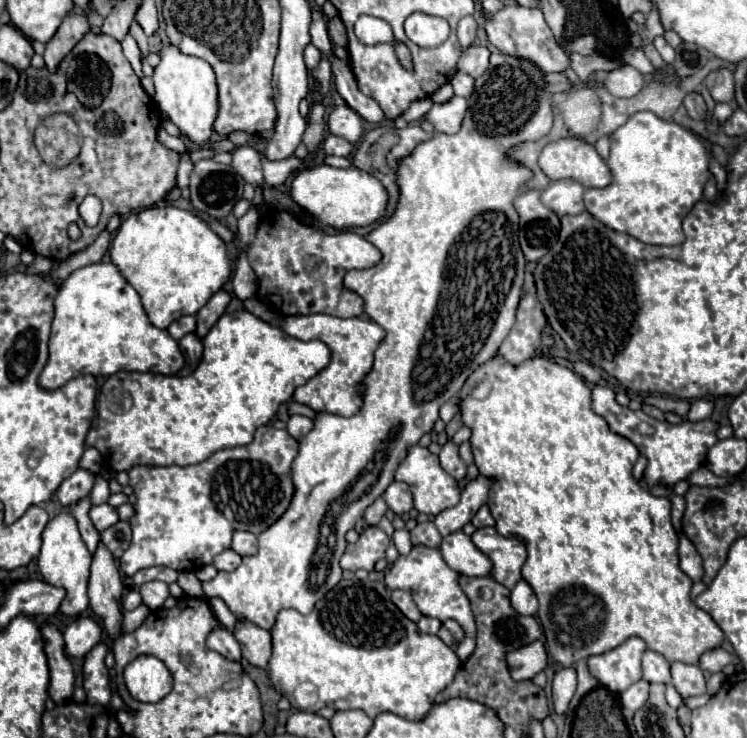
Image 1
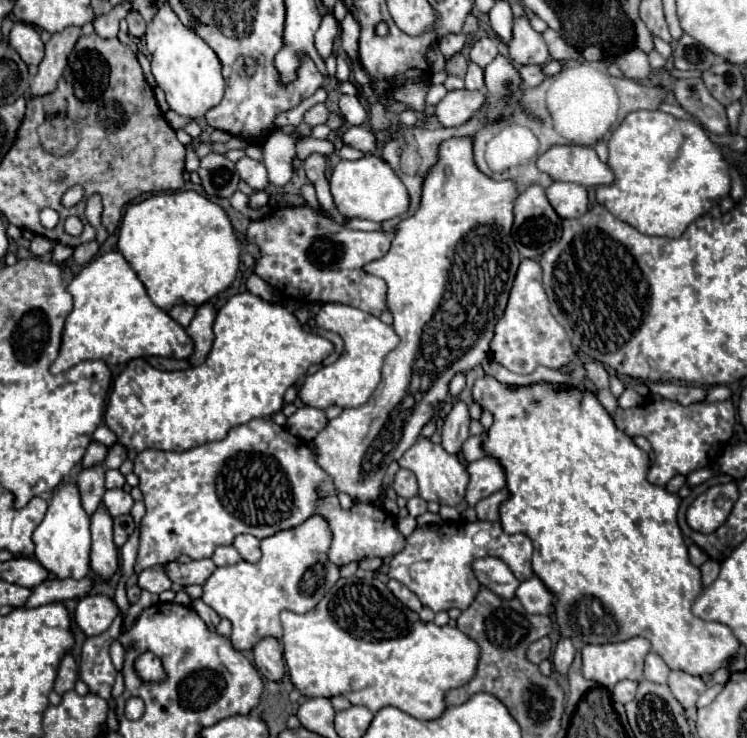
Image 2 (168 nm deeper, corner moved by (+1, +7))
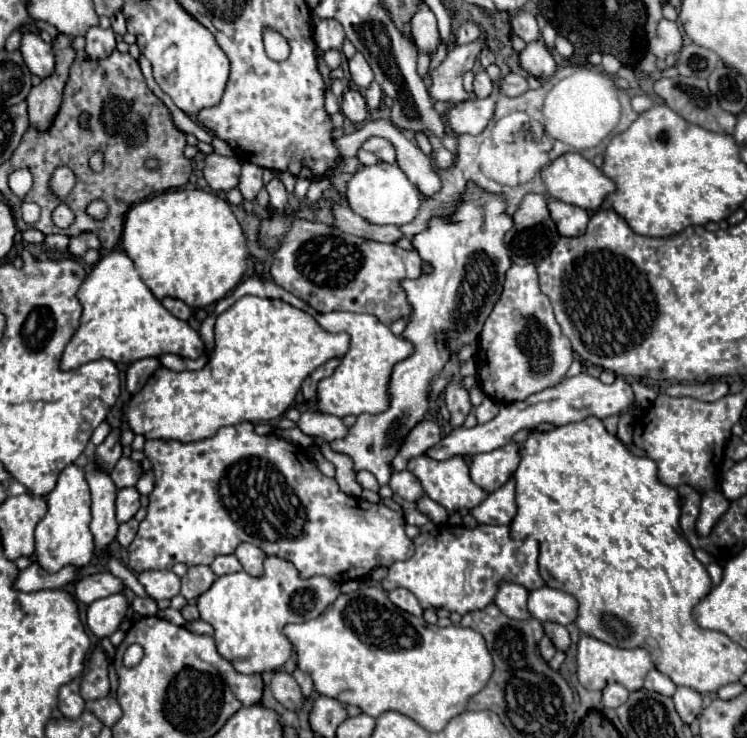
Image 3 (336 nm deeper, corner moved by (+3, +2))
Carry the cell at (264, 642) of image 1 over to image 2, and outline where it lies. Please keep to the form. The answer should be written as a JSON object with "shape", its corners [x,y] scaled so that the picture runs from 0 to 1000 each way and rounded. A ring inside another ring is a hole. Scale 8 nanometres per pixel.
{"shape":[[[352,863],[339,874],[339,893],[347,912],[363,923],[373,923],[382,915],[376,874],[368,863]]]}

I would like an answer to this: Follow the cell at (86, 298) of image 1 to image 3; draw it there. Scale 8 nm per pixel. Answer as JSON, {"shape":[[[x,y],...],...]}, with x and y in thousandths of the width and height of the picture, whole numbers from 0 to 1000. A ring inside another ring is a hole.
{"shape":[[[159,339],[141,344],[119,369],[106,390],[106,409],[111,415],[108,442],[87,469],[82,499],[100,501],[130,485],[146,485],[157,493],[175,493],[189,485],[210,485],[218,480],[237,480],[242,485],[266,485],[274,466],[253,436],[234,431],[205,401],[197,385],[186,377],[178,352]]]}

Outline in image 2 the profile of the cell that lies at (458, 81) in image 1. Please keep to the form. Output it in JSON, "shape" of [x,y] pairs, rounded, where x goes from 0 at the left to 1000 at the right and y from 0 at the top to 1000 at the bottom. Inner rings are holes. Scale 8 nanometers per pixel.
{"shape":[[[628,85],[628,93],[625,93],[625,102],[622,102],[622,121],[641,121],[647,123],[649,121],[649,112],[647,112],[647,93]]]}

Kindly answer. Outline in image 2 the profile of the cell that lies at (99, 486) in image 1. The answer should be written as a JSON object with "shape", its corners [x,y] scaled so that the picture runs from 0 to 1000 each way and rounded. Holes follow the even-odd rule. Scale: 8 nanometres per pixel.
{"shape":[[[149,636],[141,638],[141,663],[157,663],[165,657],[167,657],[167,646],[159,638],[149,638]]]}

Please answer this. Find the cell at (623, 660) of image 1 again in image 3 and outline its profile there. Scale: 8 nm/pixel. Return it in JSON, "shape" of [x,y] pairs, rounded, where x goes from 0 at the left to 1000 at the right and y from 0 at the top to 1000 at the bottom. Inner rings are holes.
{"shape":[[[778,859],[778,864],[775,864],[772,916],[775,916],[775,924],[786,935],[807,935],[807,930],[815,924],[829,924],[839,935],[858,935],[861,921],[871,905],[874,905],[874,897],[871,897],[869,883],[863,878],[847,878],[847,881],[823,878],[823,875],[815,875],[794,862],[786,862],[786,859]]]}

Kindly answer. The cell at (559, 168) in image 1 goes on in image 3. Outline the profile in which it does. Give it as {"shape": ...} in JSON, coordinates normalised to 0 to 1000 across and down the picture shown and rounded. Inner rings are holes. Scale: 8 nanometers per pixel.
{"shape":[[[754,209],[743,220],[738,220],[732,228],[724,230],[724,241],[732,252],[732,260],[738,268],[746,268],[756,276],[767,276],[780,285],[799,285],[807,271],[823,257],[823,247],[818,247],[794,220],[780,214],[778,209]]]}

